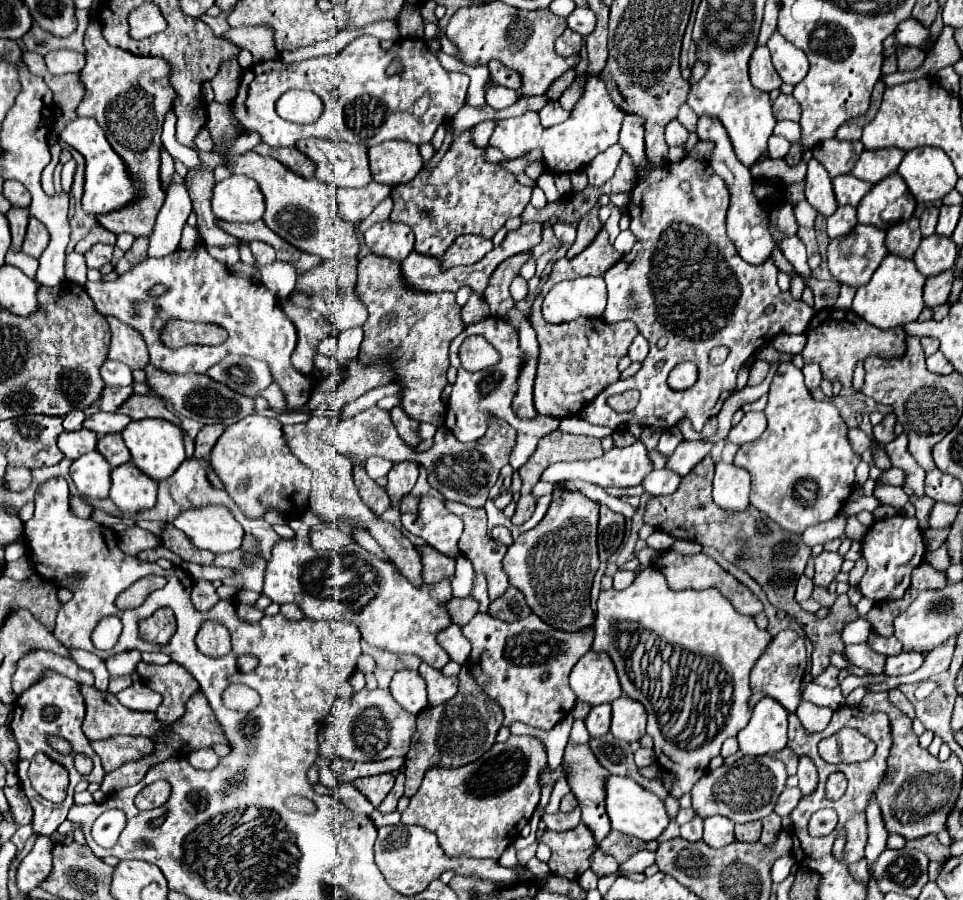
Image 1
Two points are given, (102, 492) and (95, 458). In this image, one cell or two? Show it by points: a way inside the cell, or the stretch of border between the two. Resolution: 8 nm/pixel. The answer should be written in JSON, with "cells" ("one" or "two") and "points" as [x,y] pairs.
{"cells":"one","points":[[98,475]]}

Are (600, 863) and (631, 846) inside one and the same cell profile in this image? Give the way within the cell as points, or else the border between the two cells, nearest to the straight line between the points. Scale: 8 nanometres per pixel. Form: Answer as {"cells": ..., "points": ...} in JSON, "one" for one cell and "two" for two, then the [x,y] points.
{"cells":"two","points":[[598,848],[601,851],[603,851],[603,853],[606,853],[607,855],[613,857],[613,859],[615,859],[615,861],[617,861],[619,865]]}

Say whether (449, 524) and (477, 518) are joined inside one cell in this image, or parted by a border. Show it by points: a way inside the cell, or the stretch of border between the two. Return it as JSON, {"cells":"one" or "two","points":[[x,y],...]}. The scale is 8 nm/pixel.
{"cells":"two","points":[[444,502],[445,507],[453,515],[460,517],[464,523],[464,531],[459,543],[460,554]]}

